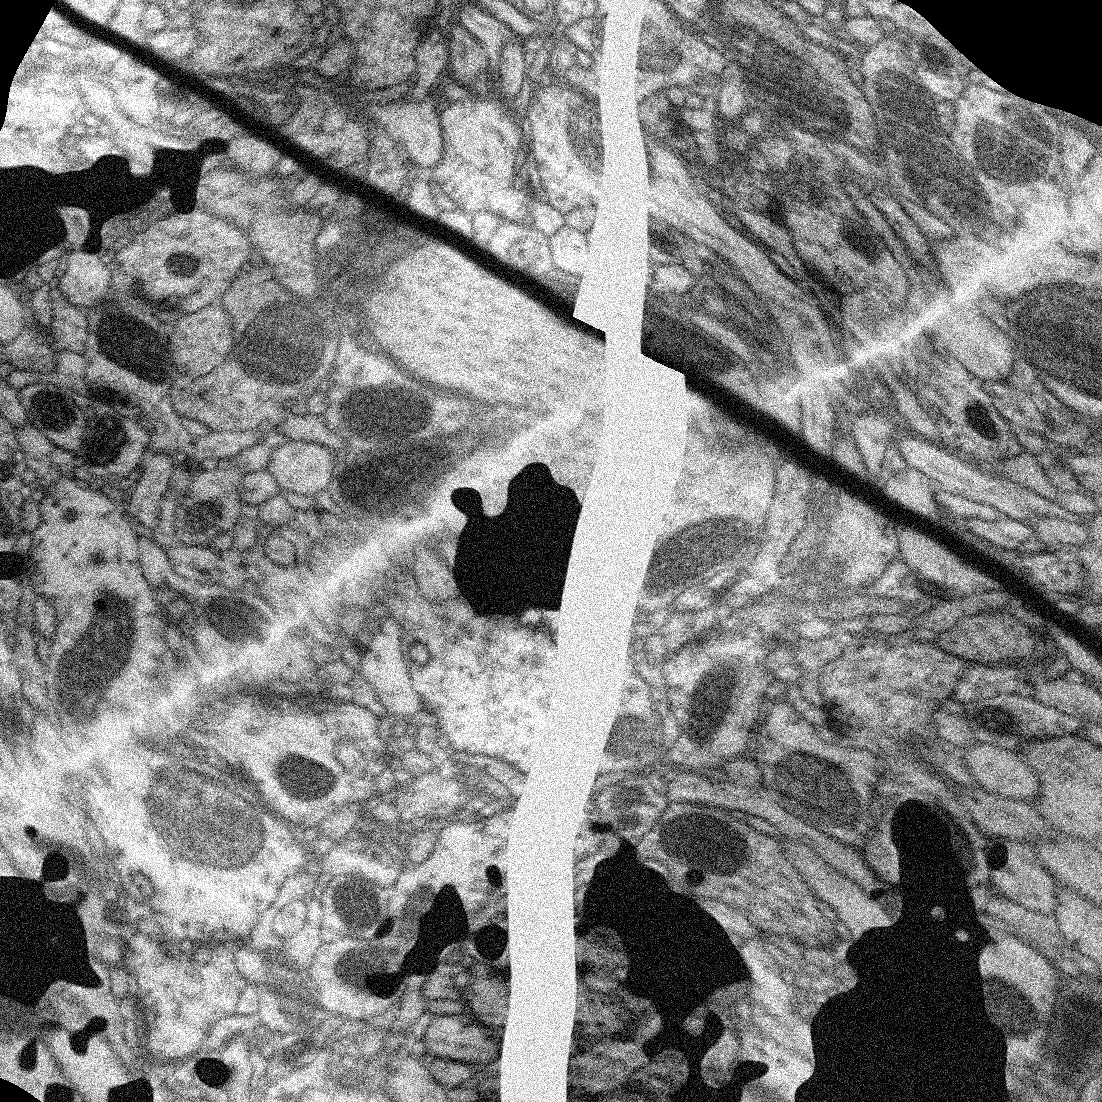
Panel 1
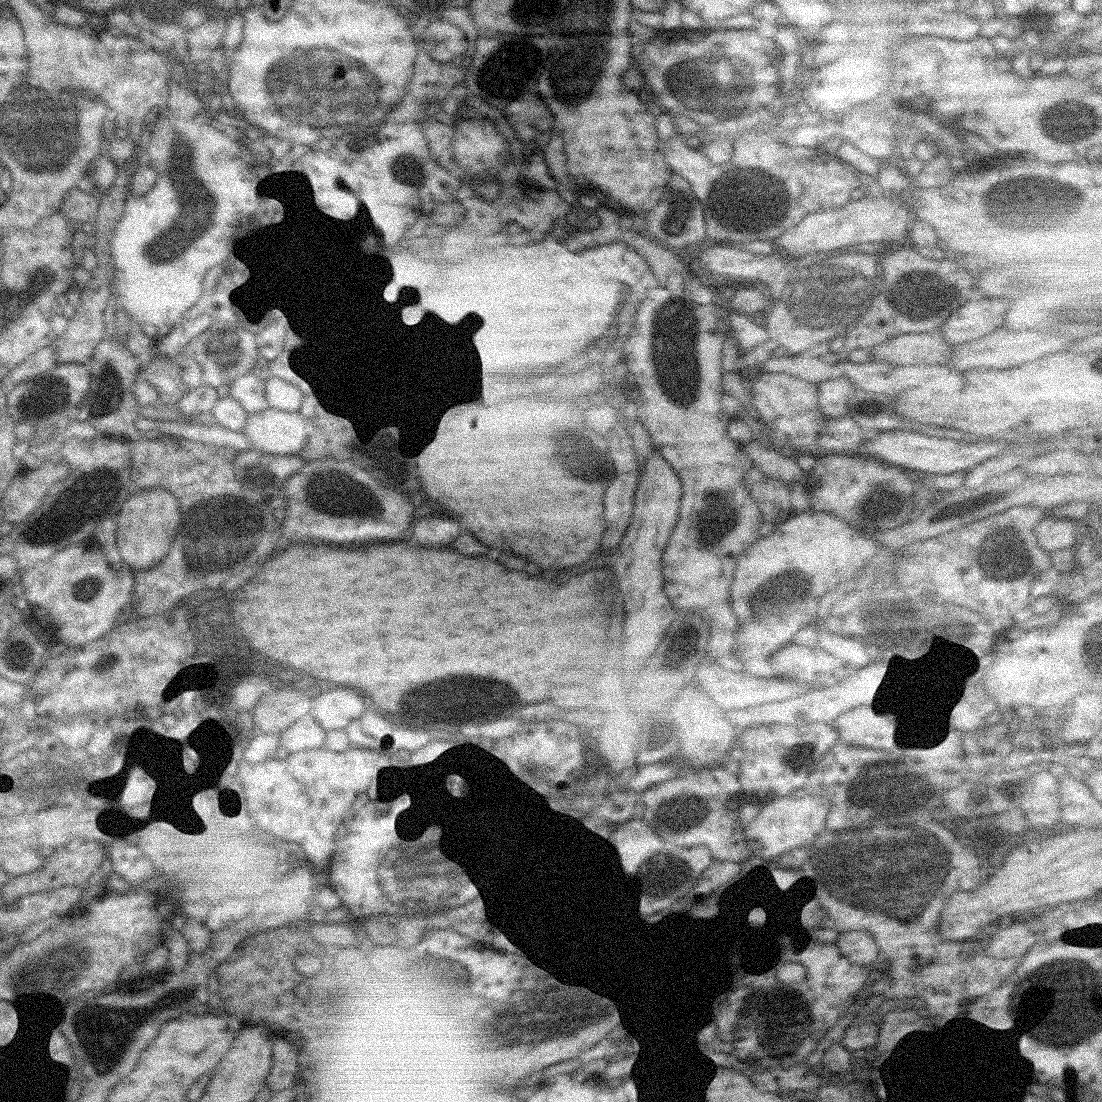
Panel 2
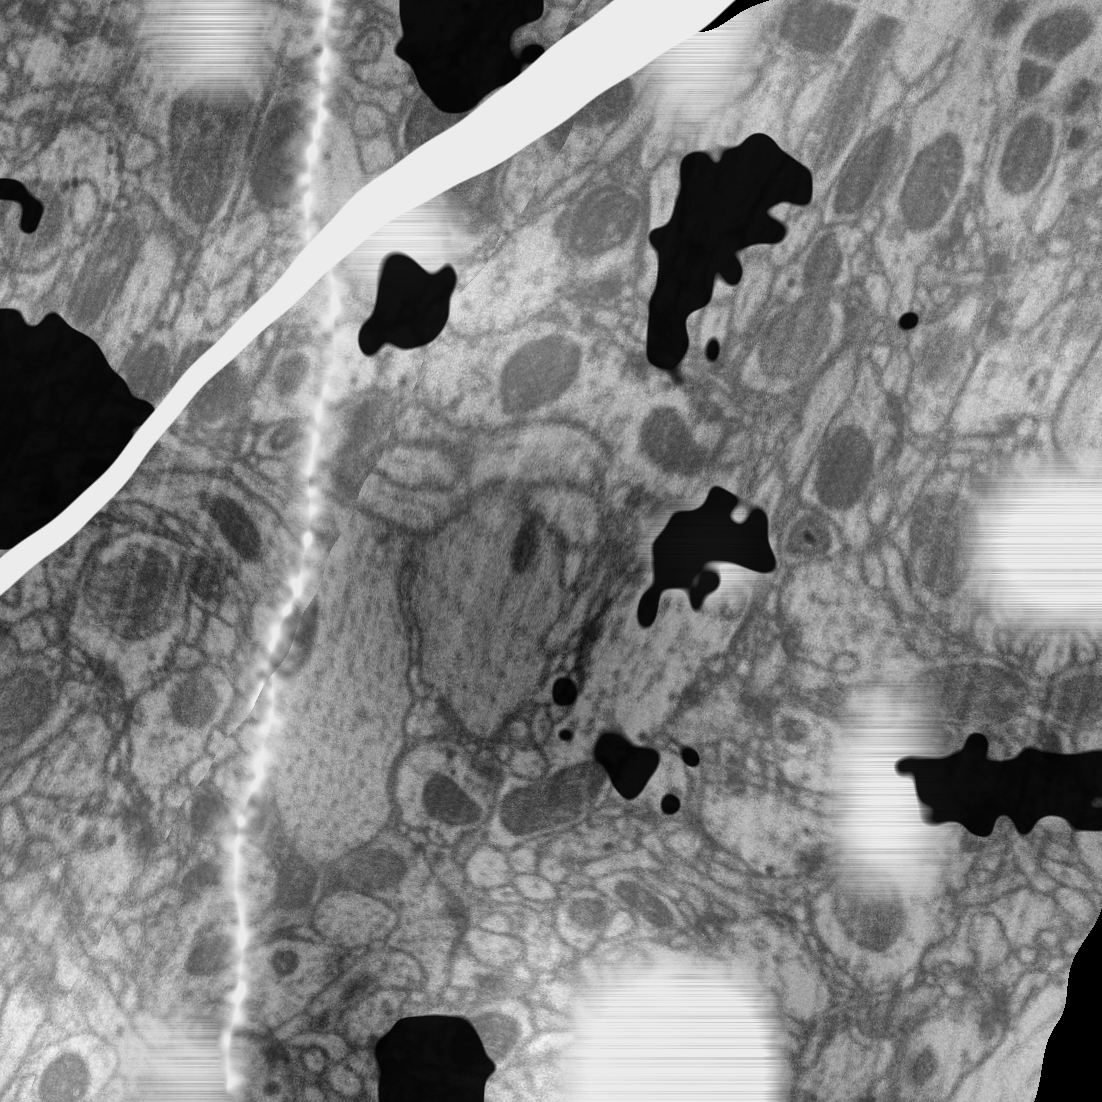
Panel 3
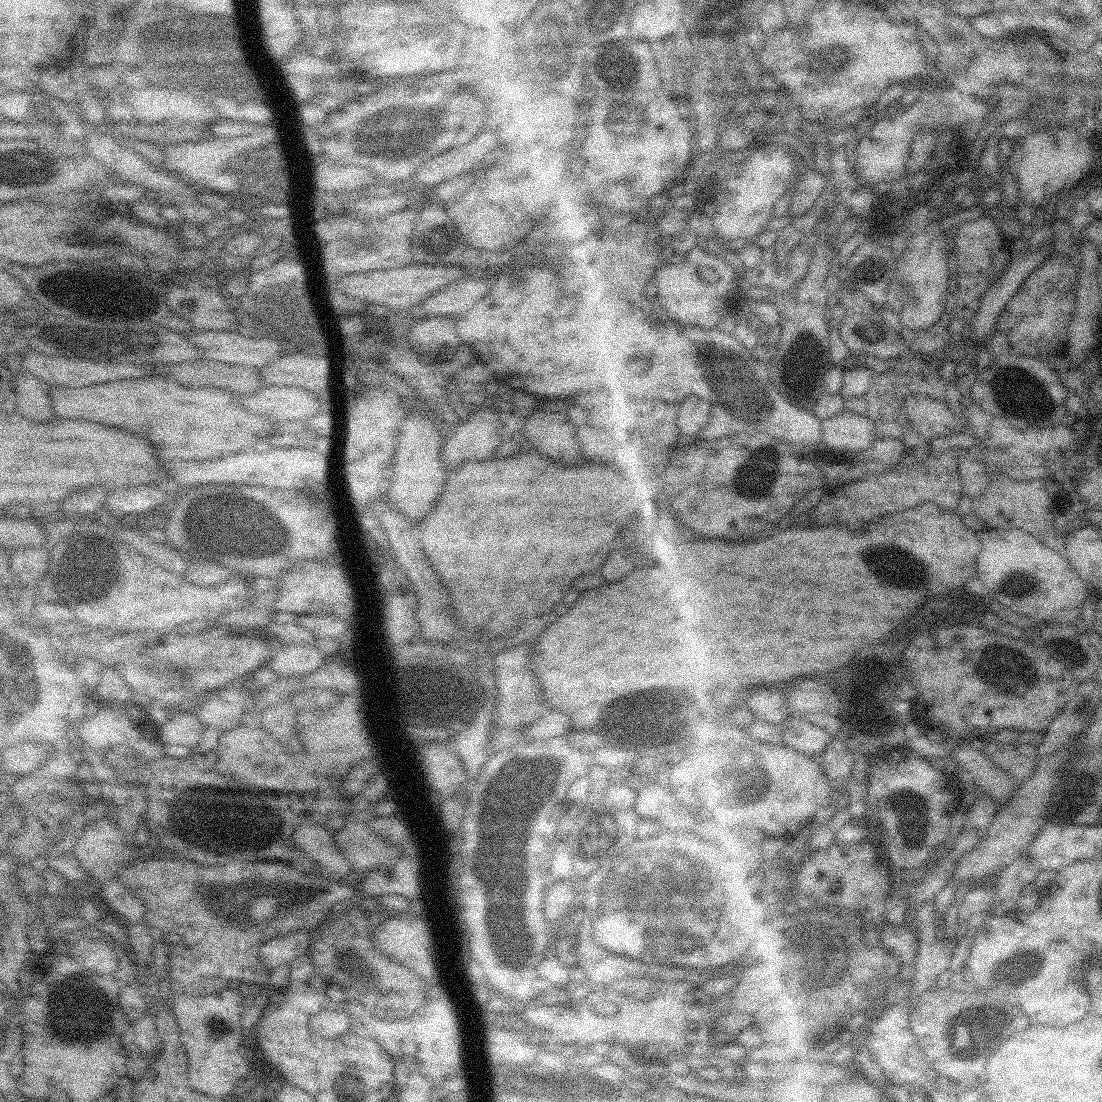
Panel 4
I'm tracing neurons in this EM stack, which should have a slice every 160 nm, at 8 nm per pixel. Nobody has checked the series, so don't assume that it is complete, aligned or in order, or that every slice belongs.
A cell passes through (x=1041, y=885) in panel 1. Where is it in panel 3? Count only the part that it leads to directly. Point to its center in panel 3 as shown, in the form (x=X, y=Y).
(x=794, y=234)

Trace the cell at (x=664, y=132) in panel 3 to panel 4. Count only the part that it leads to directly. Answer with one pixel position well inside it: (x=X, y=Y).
(x=136, y=500)

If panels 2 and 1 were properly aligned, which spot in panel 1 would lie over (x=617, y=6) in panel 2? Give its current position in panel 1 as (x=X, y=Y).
(x=424, y=986)

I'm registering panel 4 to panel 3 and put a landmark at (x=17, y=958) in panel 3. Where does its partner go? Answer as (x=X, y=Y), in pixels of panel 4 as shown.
(x=1008, y=843)

